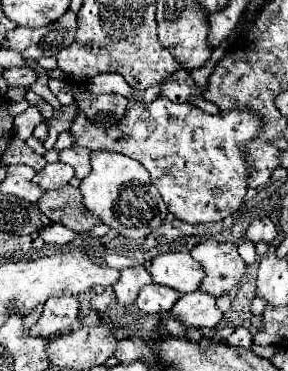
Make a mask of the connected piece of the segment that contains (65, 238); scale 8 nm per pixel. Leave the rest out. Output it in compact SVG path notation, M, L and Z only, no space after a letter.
M49 224L43 230L39 230L39 236L47 242L47 244L69 244L77 238L77 234L61 224Z

